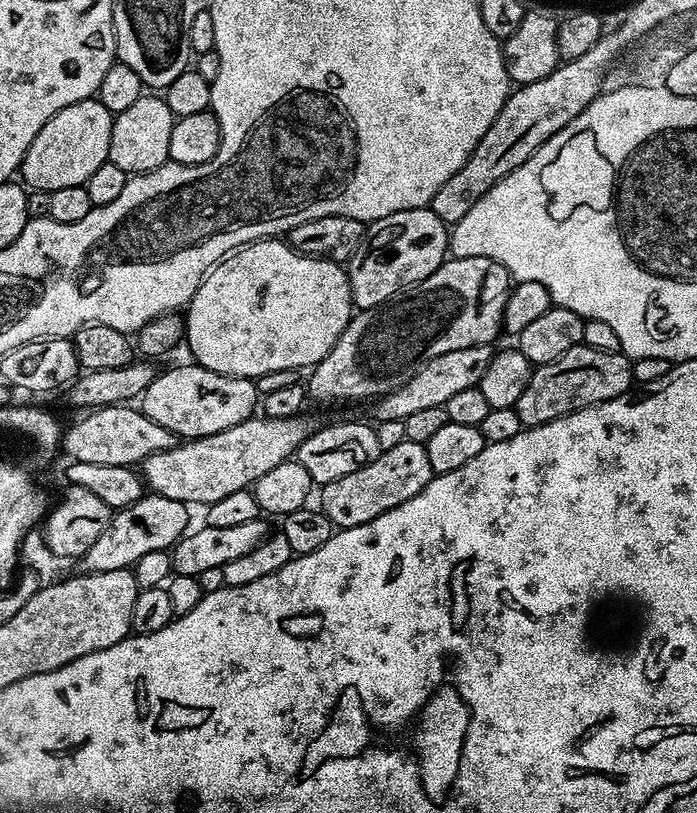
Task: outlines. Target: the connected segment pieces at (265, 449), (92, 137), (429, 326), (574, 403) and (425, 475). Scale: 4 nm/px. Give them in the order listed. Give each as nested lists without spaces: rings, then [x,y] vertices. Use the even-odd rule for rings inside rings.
[[[301,414],[290,418],[253,418],[218,434],[178,442],[170,450],[144,460],[142,479],[155,495],[174,498],[189,506],[213,504],[218,498],[226,498],[226,494],[234,494],[234,490],[251,489],[266,470],[274,470],[283,460],[293,459],[302,441],[314,431],[314,424],[306,417]]]
[[[98,98],[74,102],[58,110],[58,114],[38,130],[38,138],[30,142],[30,150],[26,150],[26,158],[20,164],[19,179],[34,192],[53,192],[65,186],[87,184],[90,174],[108,163],[113,119],[113,112],[106,110]]]
[[[448,258],[443,264],[438,266],[438,270],[434,270],[434,274],[430,274],[426,278],[422,278],[422,282],[411,284],[409,288],[403,288],[398,294],[394,294],[386,302],[382,302],[373,308],[366,308],[357,311],[352,317],[352,321],[346,326],[346,330],[342,330],[342,334],[338,338],[338,342],[334,342],[334,346],[330,350],[330,354],[326,354],[326,358],[322,358],[311,369],[312,377],[306,380],[308,395],[313,401],[317,400],[320,404],[332,404],[337,400],[340,404],[348,404],[351,400],[368,400],[367,402],[375,402],[380,397],[390,394],[394,390],[398,390],[398,386],[402,386],[406,382],[410,382],[412,373],[416,372],[425,364],[430,362],[430,358],[438,358],[438,354],[450,354],[450,350],[466,350],[466,346],[478,346],[479,344],[492,344],[496,335],[501,335],[504,327],[504,311],[506,310],[506,302],[510,291],[510,277],[506,266],[502,266],[498,262],[494,262],[490,258]]]
[[[582,343],[566,350],[562,358],[558,358],[549,364],[541,364],[533,371],[529,378],[528,385],[518,398],[515,410],[524,428],[533,428],[539,424],[550,422],[554,418],[562,418],[571,412],[582,410],[586,406],[594,406],[598,402],[606,402],[610,398],[618,398],[624,392],[633,387],[632,360],[625,356],[623,352],[603,352],[589,348]]]
[[[405,439],[394,446],[394,450],[381,452],[370,466],[362,466],[362,470],[354,470],[354,474],[334,478],[334,482],[323,485],[318,492],[318,507],[337,529],[362,526],[378,518],[378,514],[386,514],[394,510],[394,506],[410,502],[410,498],[417,496],[429,484],[433,475],[424,445]]]

